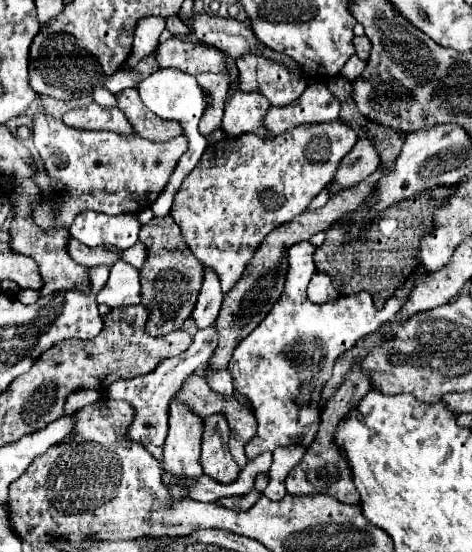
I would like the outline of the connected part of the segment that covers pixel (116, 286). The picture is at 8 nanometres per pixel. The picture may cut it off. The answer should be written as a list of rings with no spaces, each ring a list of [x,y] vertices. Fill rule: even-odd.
[[[116,262],[110,268],[106,286],[96,296],[98,304],[108,304],[110,308],[118,306],[136,306],[140,304],[140,274],[126,262]]]

